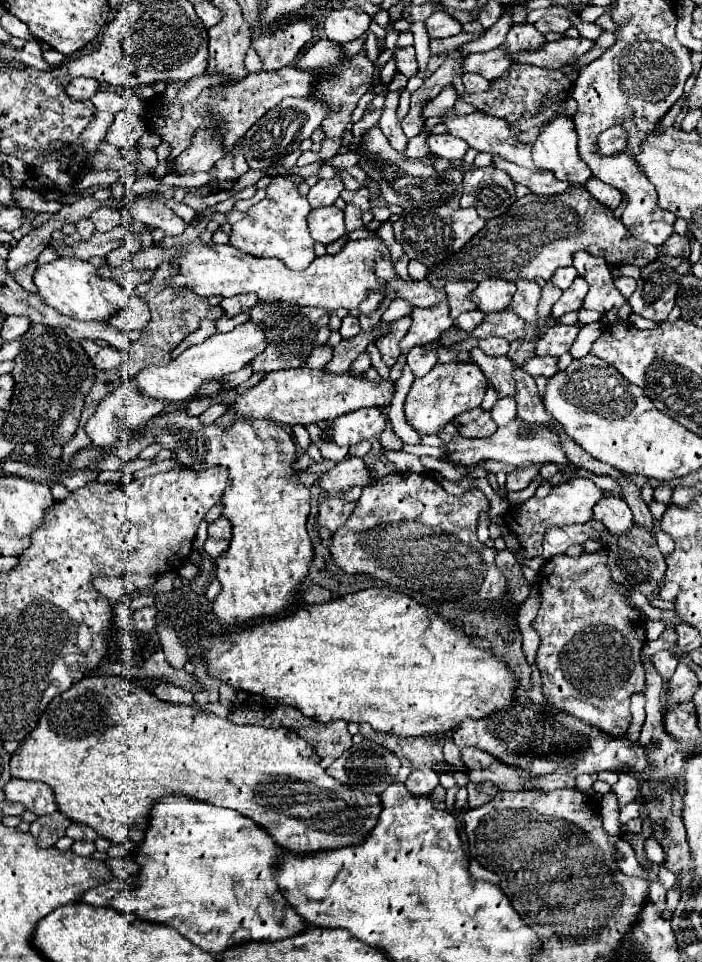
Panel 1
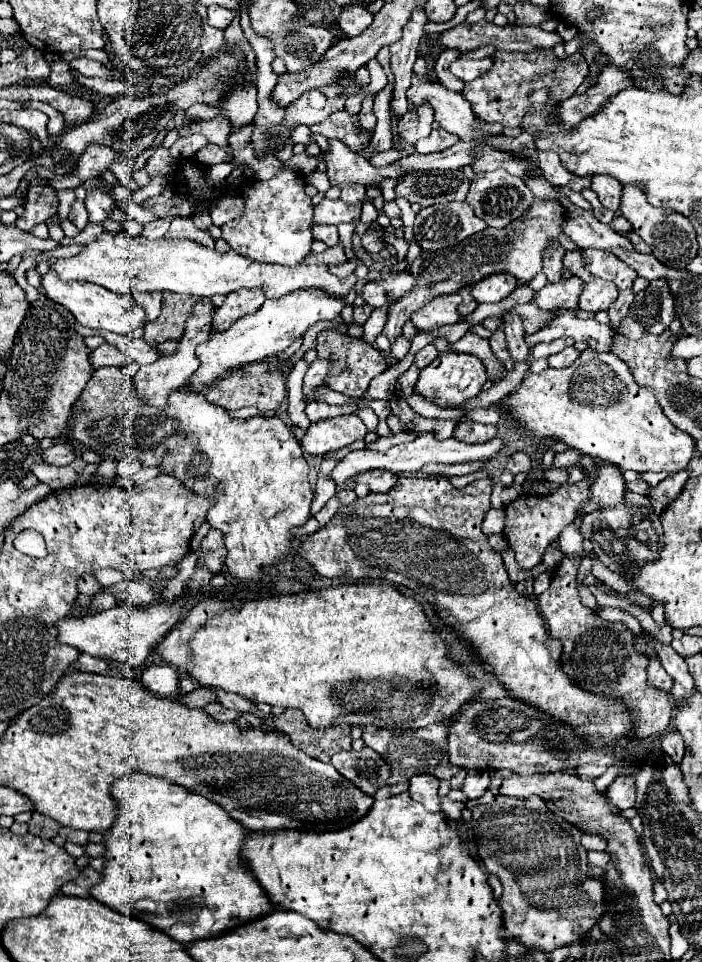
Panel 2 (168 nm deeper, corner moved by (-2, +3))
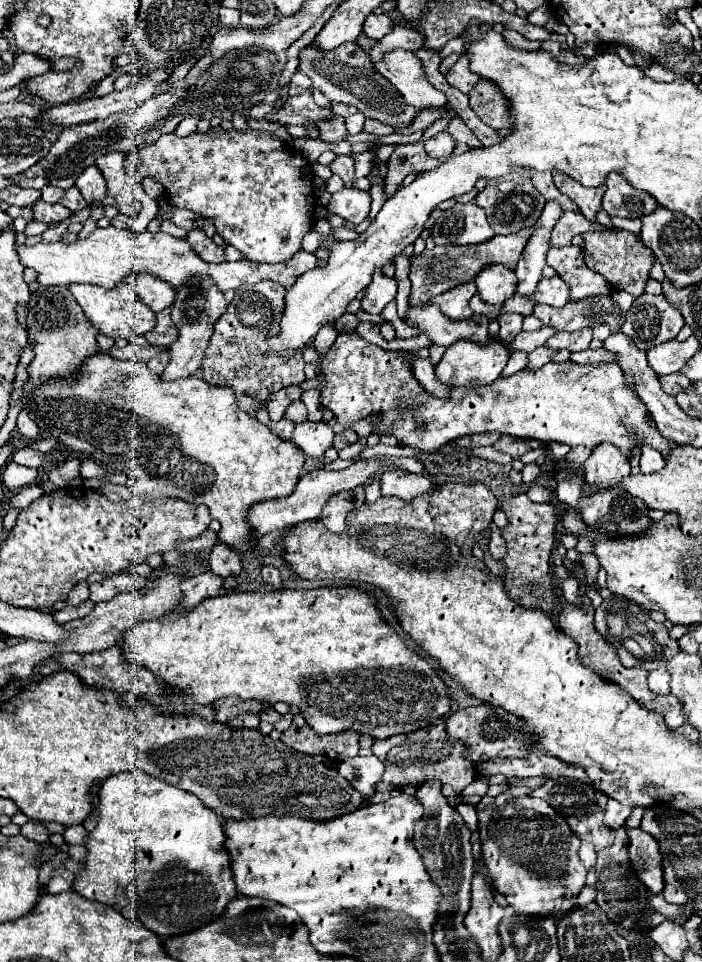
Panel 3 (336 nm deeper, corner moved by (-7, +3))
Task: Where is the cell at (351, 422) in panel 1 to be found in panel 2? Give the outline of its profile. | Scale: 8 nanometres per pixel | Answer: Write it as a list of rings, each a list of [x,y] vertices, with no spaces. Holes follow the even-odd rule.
[[[352,413],[312,423],[300,439],[300,445],[308,455],[324,455],[328,451],[338,451],[358,439],[364,439],[366,433],[368,431],[362,419]]]

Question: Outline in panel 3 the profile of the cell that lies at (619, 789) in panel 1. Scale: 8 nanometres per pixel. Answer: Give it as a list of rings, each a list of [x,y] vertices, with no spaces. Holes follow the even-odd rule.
[[[609,799],[607,807],[605,807],[605,825],[611,827],[611,829],[625,827],[625,821],[631,815],[631,809],[633,807],[627,807],[627,805],[621,805],[619,801]]]

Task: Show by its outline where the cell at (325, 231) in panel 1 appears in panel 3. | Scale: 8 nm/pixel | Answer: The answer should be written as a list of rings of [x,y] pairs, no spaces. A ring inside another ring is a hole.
[[[341,189],[333,193],[327,209],[329,213],[335,213],[343,217],[351,225],[359,225],[369,215],[371,195],[361,189]]]

